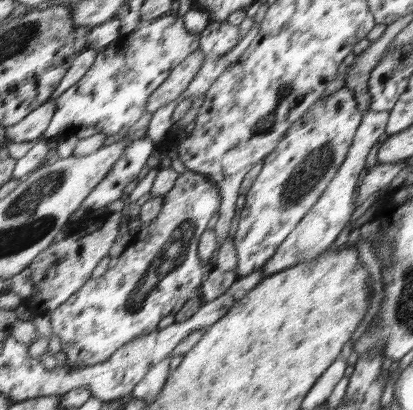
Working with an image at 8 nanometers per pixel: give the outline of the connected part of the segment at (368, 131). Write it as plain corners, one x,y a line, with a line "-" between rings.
368,111
363,113
363,123
357,128
356,137
353,140
352,147
349,148
348,157
341,164
340,171
333,176
332,183
325,188
324,195
312,206
312,210
297,224
288,239
277,248
275,255
263,266
263,278
275,275
289,267
299,263
309,261
315,256
323,253
327,248
333,245
335,239
347,221
350,221
351,214
355,211
354,192
357,186
357,179
361,171
365,169
365,160
371,147
385,137
385,127
389,119
389,111

